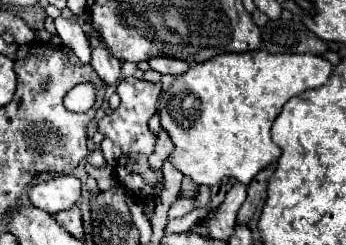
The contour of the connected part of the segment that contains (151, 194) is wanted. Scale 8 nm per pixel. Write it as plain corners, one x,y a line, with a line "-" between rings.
128,76
120,80
118,94
122,98
120,108
116,108
110,116
102,118
98,122
98,130
108,136
116,146
122,148
122,158
118,160
116,178
118,182
134,196
134,198
158,198
164,190
164,176
162,170
154,170
148,164
148,156
154,152
158,136
148,128
148,120
154,116
156,100
160,94
160,84
152,84
148,80
138,80
134,76

